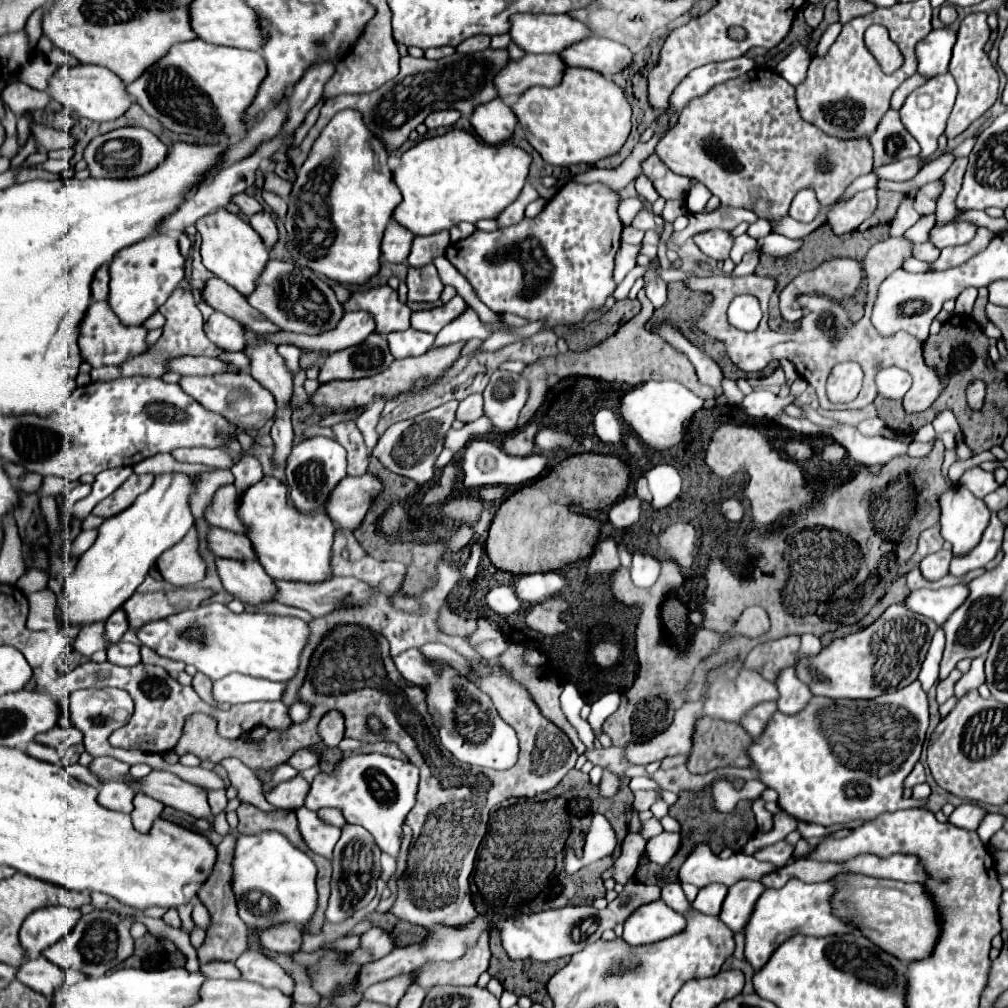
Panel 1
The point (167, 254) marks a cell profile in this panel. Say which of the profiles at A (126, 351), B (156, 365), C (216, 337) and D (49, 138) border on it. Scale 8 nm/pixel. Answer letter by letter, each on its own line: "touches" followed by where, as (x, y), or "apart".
A: touches (118, 316)
B: touches (170, 296)
C: apart
D: apart

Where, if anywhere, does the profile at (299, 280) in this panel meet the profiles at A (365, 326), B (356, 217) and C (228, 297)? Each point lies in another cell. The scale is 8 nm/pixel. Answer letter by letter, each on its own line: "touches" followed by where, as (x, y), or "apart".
A: touches (316, 334)
B: touches (312, 270)
C: touches (263, 315)

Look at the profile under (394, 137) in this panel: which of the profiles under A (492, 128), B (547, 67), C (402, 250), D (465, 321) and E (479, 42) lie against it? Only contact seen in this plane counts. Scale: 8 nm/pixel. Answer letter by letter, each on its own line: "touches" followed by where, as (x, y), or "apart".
A: touches (483, 103)
B: touches (497, 75)
C: apart
D: apart
E: touches (471, 52)

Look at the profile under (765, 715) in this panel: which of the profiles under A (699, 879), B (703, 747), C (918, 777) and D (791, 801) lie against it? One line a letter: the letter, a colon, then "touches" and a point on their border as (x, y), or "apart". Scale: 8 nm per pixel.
A: apart
B: touches (747, 731)
C: apart
D: touches (766, 726)

